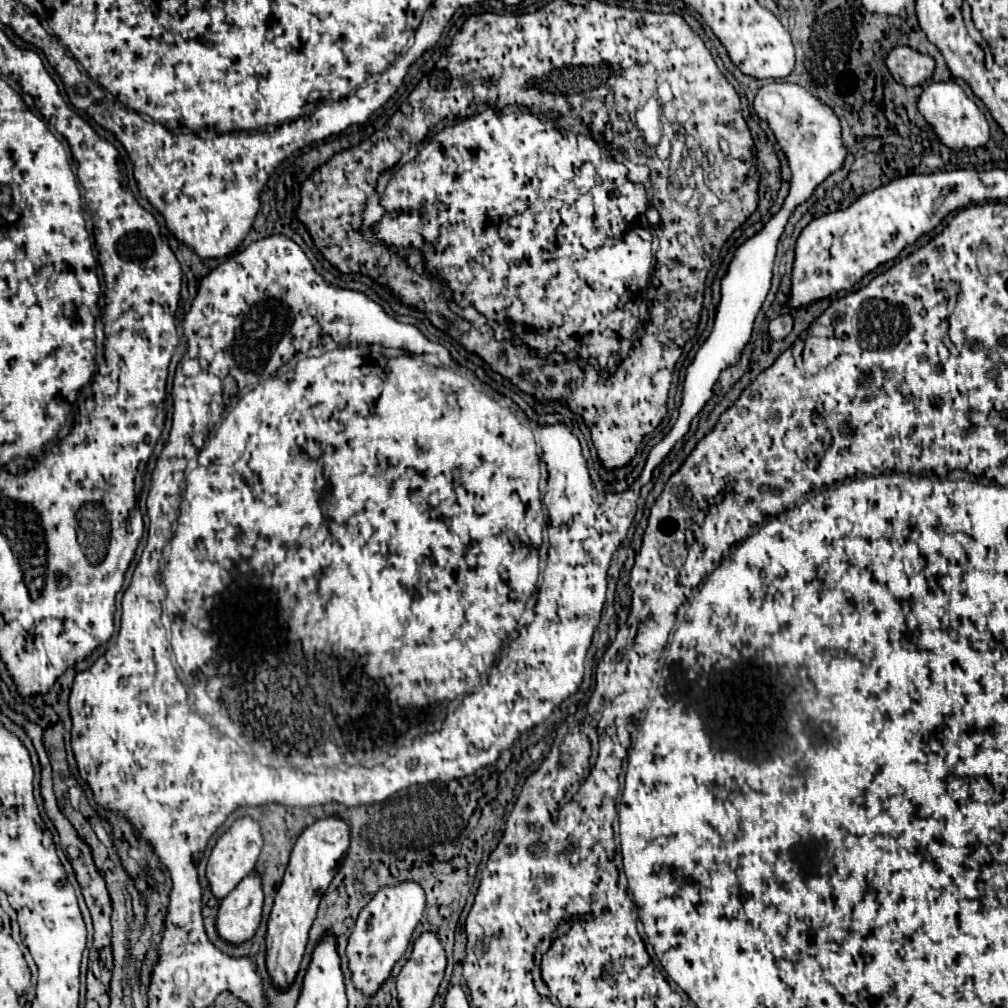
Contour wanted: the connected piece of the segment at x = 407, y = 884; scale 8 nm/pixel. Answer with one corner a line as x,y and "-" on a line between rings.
413,880
399,882
395,886
383,886
373,900
359,912
353,934
349,936
347,956
353,972
355,986
365,994
375,994
379,986
389,978
393,964
405,954
413,930
419,924
425,910
425,890

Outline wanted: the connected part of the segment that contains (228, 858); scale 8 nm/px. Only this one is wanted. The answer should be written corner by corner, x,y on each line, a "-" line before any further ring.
251,816
237,818
231,824
231,828
225,834
221,834
207,862
207,880
217,898
225,898
239,884
239,880
255,868
261,848
263,848
263,832
259,828
259,822
251,820

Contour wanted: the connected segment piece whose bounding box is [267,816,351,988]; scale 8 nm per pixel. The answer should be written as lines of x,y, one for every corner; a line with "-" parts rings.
327,816
307,826
293,846
291,860
285,878
277,890
277,898
267,926
267,970
279,988
287,988
295,980
319,900
335,878
349,844
349,824
339,816

